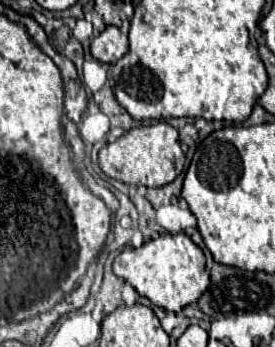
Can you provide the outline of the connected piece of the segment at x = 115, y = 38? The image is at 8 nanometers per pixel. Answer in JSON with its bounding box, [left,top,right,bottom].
[90,26,128,64]

